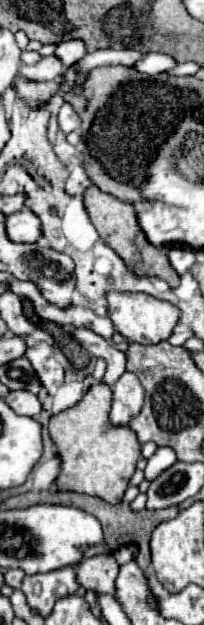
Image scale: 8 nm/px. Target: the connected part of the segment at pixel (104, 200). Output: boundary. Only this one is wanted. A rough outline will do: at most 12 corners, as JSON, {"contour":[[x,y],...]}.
{"contour":[[96,184],[84,206],[98,234],[136,274],[180,284],[168,250],[152,246],[132,204]]}

